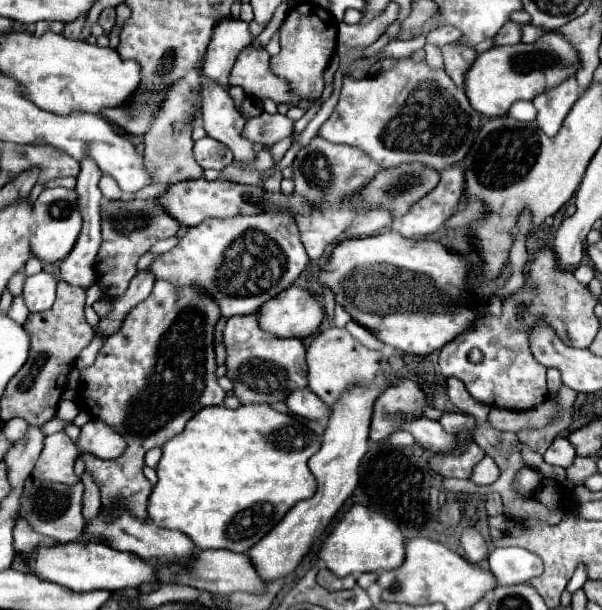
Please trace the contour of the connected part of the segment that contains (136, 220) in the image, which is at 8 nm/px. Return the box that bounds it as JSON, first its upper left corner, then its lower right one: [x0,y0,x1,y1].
[96,199,182,299]

